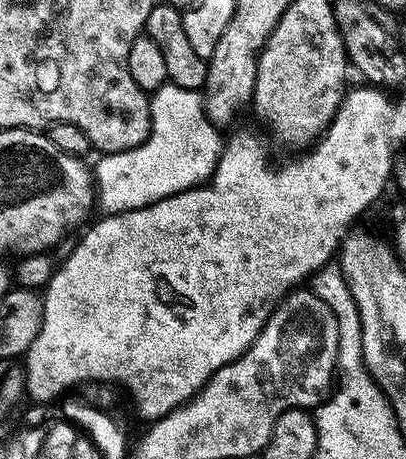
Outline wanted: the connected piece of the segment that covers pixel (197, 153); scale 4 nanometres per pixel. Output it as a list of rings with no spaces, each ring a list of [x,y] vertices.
[[[170,84],[163,86],[160,90],[154,91],[150,95],[151,99],[151,135],[145,141],[139,145],[137,148],[132,150],[122,150],[116,154],[103,154],[100,157],[99,163],[94,163],[93,166],[93,176],[96,180],[97,185],[97,202],[100,207],[104,206],[104,211],[107,214],[124,214],[130,210],[140,210],[145,208],[149,204],[154,202],[160,202],[165,200],[169,196],[173,196],[177,192],[182,190],[194,190],[196,186],[204,185],[214,175],[215,166],[219,163],[219,158],[223,155],[223,148],[225,145],[224,135],[216,128],[212,122],[207,118],[207,113],[203,107],[203,95],[198,90],[190,90],[189,88],[181,88],[180,86],[172,86]]]

